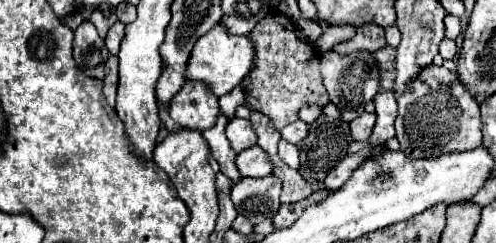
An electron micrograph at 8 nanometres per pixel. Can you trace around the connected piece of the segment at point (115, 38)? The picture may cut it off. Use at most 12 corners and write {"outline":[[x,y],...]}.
{"outline":[[115,23],[107,37],[107,49],[111,55],[119,53],[123,39],[123,23]]}

